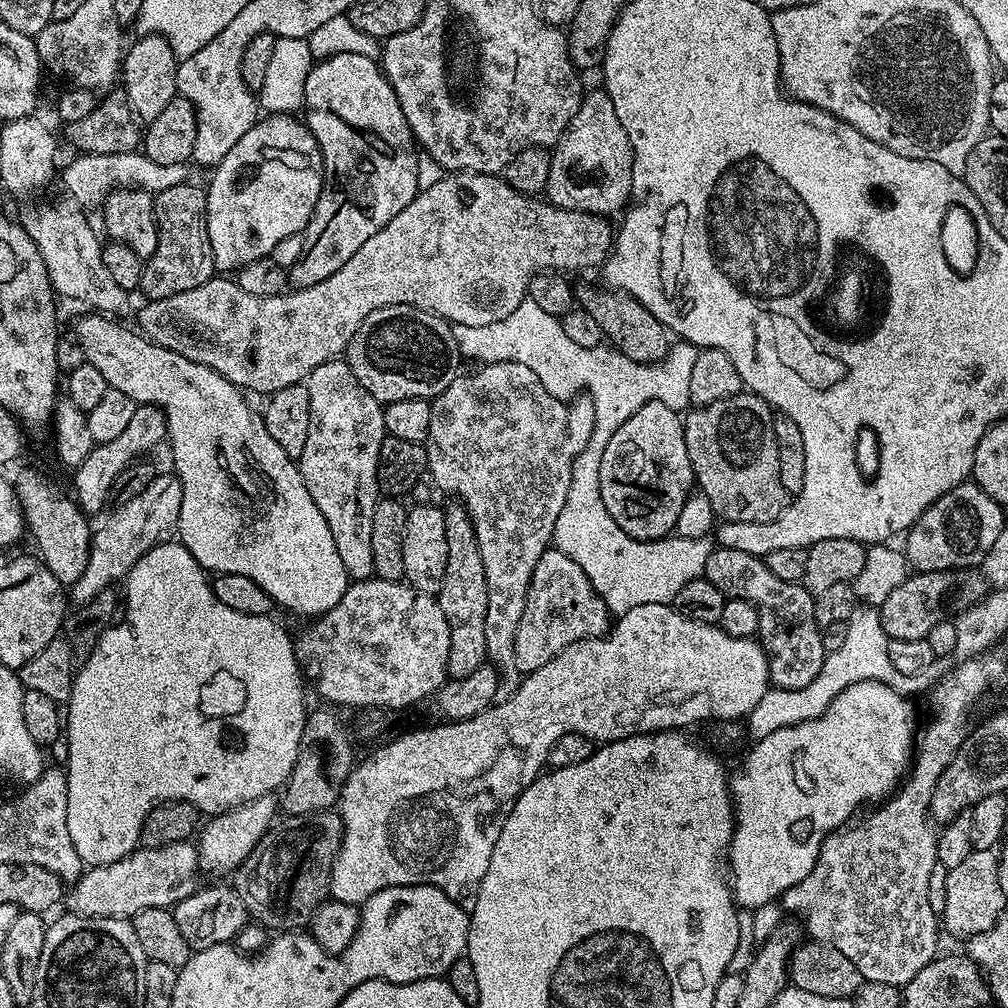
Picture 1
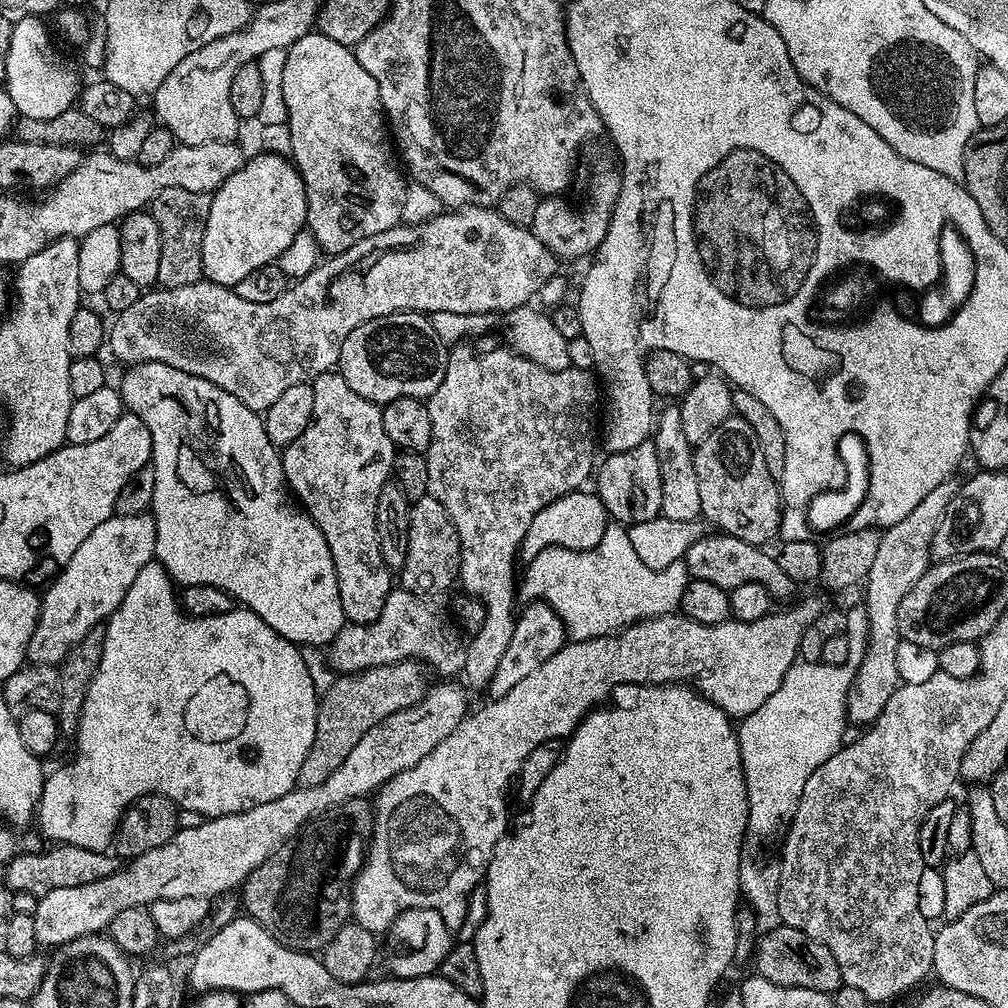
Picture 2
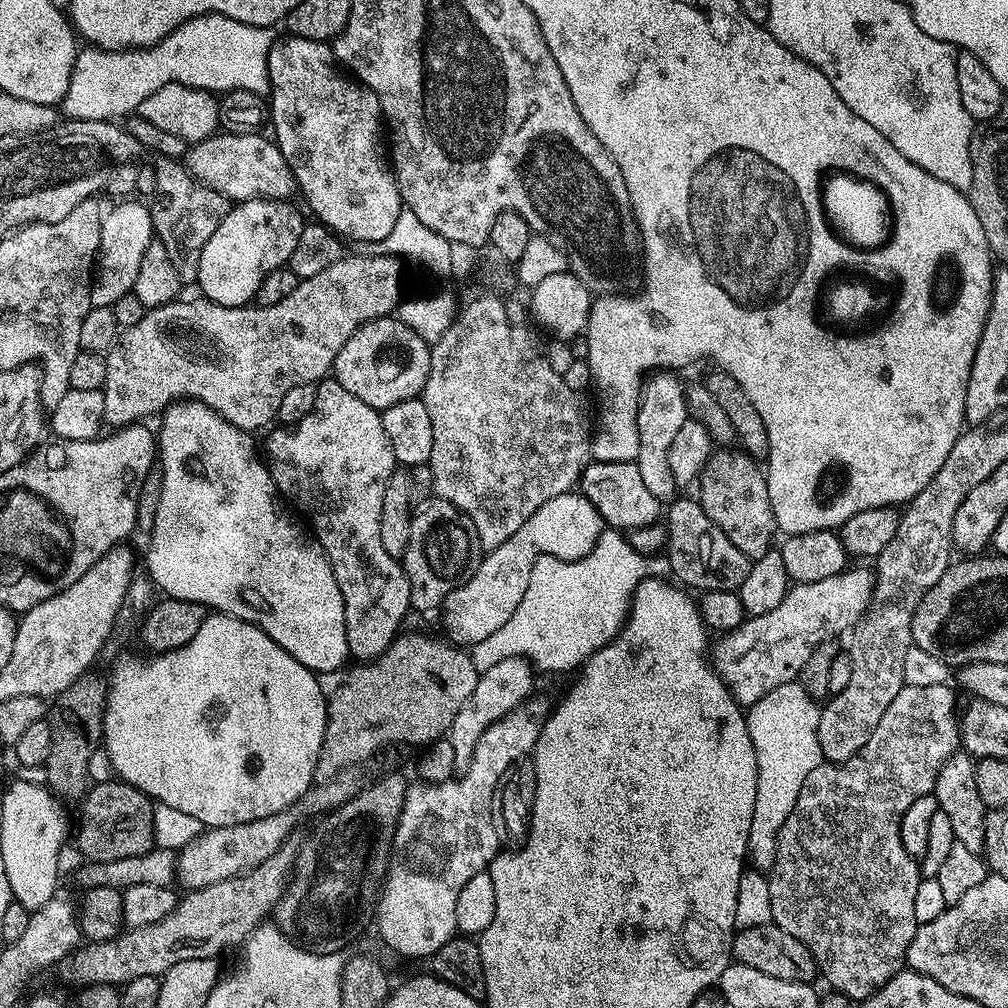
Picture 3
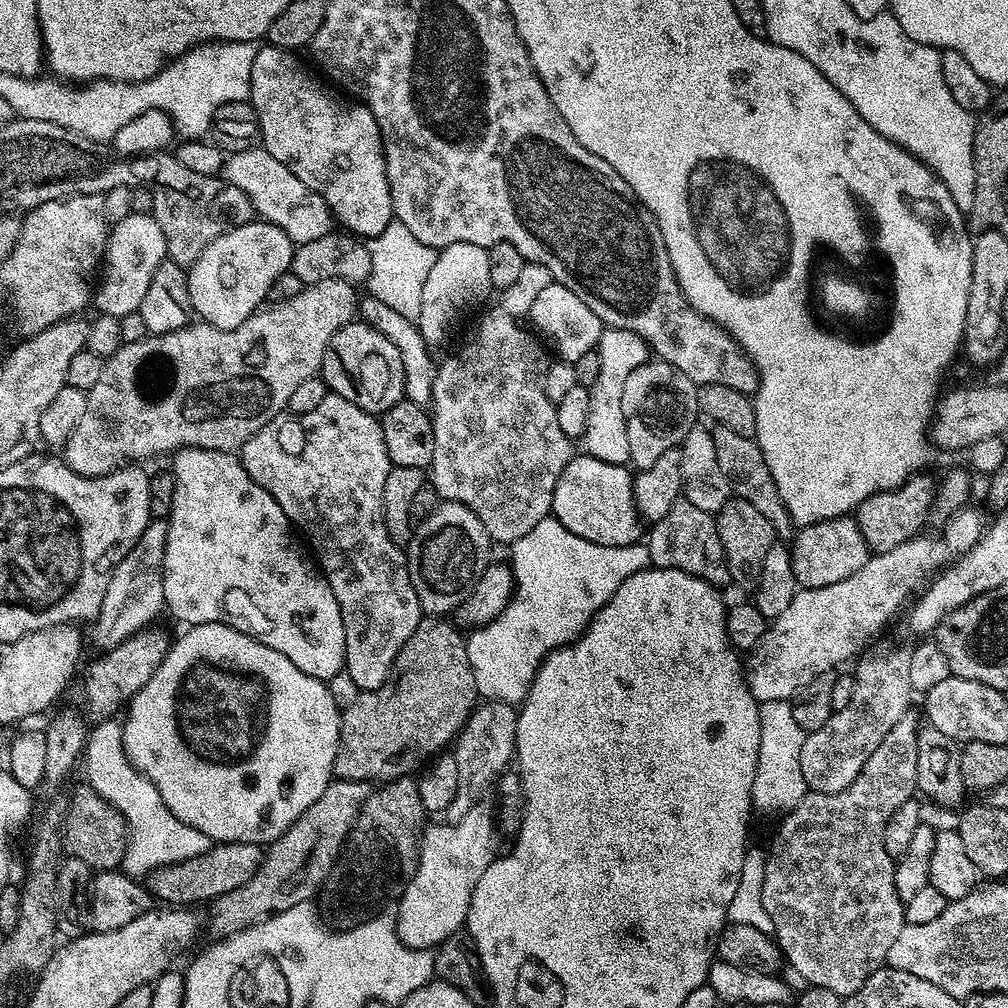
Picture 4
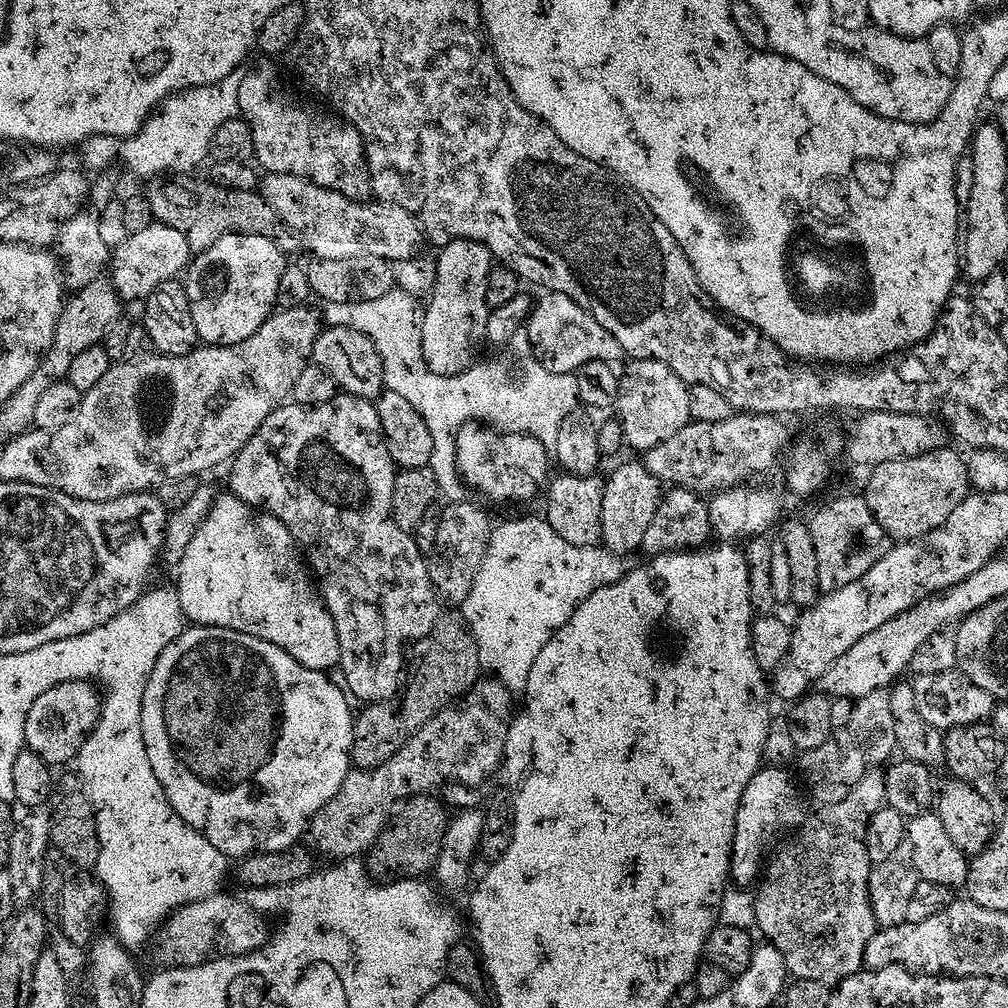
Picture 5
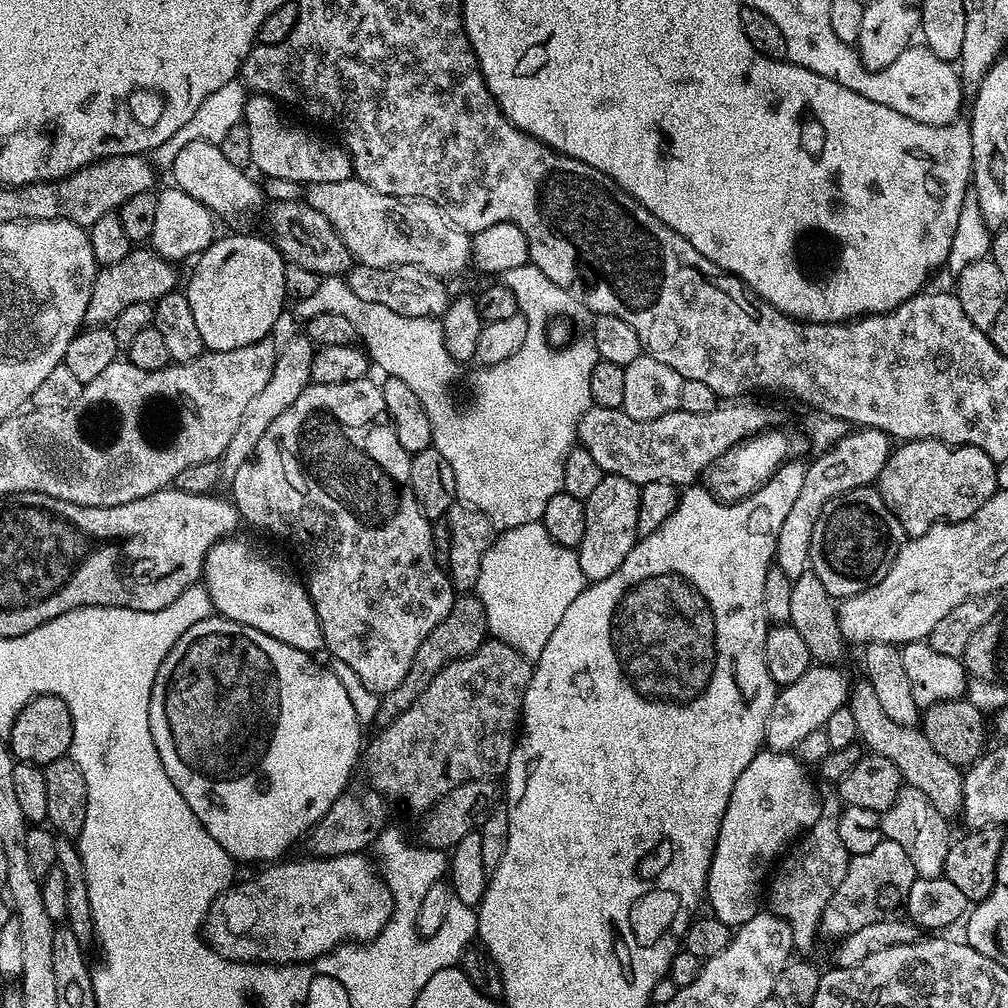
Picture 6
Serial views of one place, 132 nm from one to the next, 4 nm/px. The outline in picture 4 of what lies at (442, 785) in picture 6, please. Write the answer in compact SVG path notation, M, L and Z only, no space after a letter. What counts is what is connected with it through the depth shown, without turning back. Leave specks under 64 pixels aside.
M333 778L326 790L322 790L322 798L307 808L286 834L267 845L264 861L258 866L254 878L211 901L208 916L206 912L206 924L212 927L213 937L233 936L275 912L309 903L313 899L311 896L323 889L332 867L345 851L348 836L369 791L365 781Z

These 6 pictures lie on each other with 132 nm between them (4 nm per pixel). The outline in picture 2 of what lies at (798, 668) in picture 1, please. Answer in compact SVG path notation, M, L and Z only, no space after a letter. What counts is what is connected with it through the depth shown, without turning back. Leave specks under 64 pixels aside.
M709 534L694 546L688 548L684 556L684 564L688 567L691 579L711 582L713 586L722 586L731 589L734 586L742 586L745 582L758 582L766 586L766 590L777 601L784 600L794 591L794 585L786 574L782 574L782 566L778 566L775 555L765 550L761 545L742 542L742 538L734 538L723 534Z

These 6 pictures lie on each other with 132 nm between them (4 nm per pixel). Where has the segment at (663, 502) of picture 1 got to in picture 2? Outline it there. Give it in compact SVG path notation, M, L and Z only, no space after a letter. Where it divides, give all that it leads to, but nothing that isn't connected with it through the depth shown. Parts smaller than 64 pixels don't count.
M645 442L634 446L634 450L613 452L603 458L604 465L601 468L599 465L594 476L594 488L609 517L627 526L638 522L650 522L659 516L662 506L662 474L658 470L655 443Z

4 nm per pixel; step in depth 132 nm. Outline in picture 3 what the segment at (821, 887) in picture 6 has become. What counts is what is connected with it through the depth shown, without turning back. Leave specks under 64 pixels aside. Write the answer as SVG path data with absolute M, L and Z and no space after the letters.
M905 684L899 690L882 715L882 720L875 726L874 732L867 739L866 744L848 761L840 763L821 762L817 768L806 774L806 782L802 782L802 794L798 794L798 802L794 802L794 810L790 810L790 818L782 822L782 830L778 834L778 854L774 854L774 866L767 873L770 888L770 905L773 910L771 923L777 924L783 932L798 938L815 956L817 971L829 983L833 991L847 994L853 1002L863 1002L866 997L873 996L878 989L890 978L903 971L907 963L908 948L917 930L914 918L914 897L920 881L920 865L910 854L906 854L906 846L902 846L902 814L910 810L913 802L918 798L933 795L938 770L942 770L944 763L961 747L960 730L958 727L958 704L956 696L951 692L948 684L938 686L910 686Z

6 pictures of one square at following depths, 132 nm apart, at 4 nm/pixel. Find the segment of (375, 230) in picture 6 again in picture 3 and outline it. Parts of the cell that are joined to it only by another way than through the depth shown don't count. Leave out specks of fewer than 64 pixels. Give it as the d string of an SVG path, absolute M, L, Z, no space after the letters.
M221 131L204 140L195 141L187 149L187 175L201 180L206 186L218 190L229 202L242 200L282 200L287 201L297 195L296 179L282 158L280 147L267 135L251 132L234 134Z

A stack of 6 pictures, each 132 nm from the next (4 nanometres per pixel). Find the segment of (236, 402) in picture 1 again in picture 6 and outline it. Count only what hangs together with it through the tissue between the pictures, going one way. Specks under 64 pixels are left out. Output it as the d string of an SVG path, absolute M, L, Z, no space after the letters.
M225 538L212 545L204 559L202 583L210 594L213 609L224 619L262 630L262 634L270 634L270 638L278 638L278 642L286 642L294 650L309 654L321 651L322 626L303 579L250 541L236 539Z

